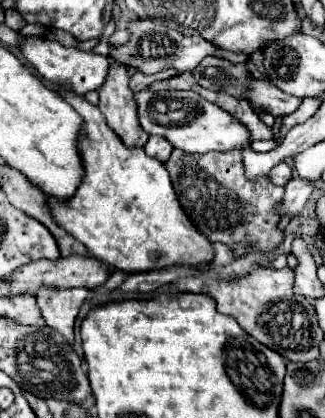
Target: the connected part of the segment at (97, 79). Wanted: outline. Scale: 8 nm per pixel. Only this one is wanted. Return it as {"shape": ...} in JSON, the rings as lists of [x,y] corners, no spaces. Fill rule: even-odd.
{"shape":[[[23,37],[21,45],[23,55],[29,59],[29,63],[39,71],[41,77],[47,81],[69,87],[73,93],[85,97],[89,91],[99,91],[107,79],[109,73],[109,59],[103,55],[95,55],[91,51],[79,51],[75,47],[63,47],[57,41],[43,41],[41,37]]]}

